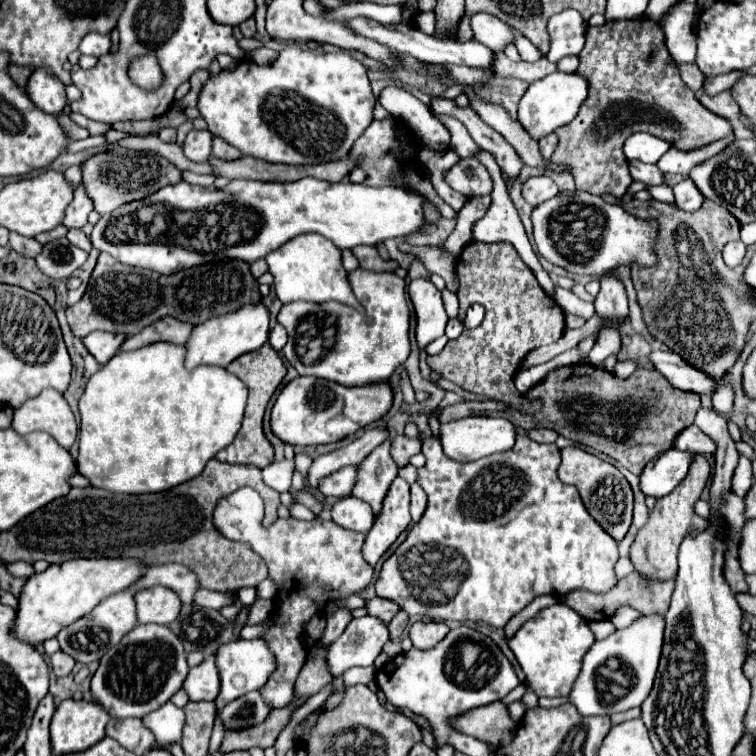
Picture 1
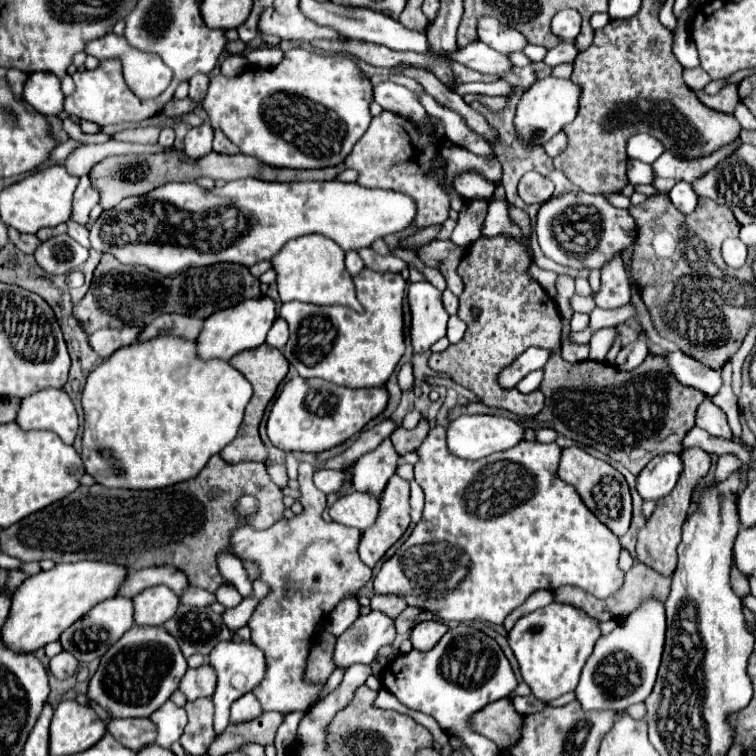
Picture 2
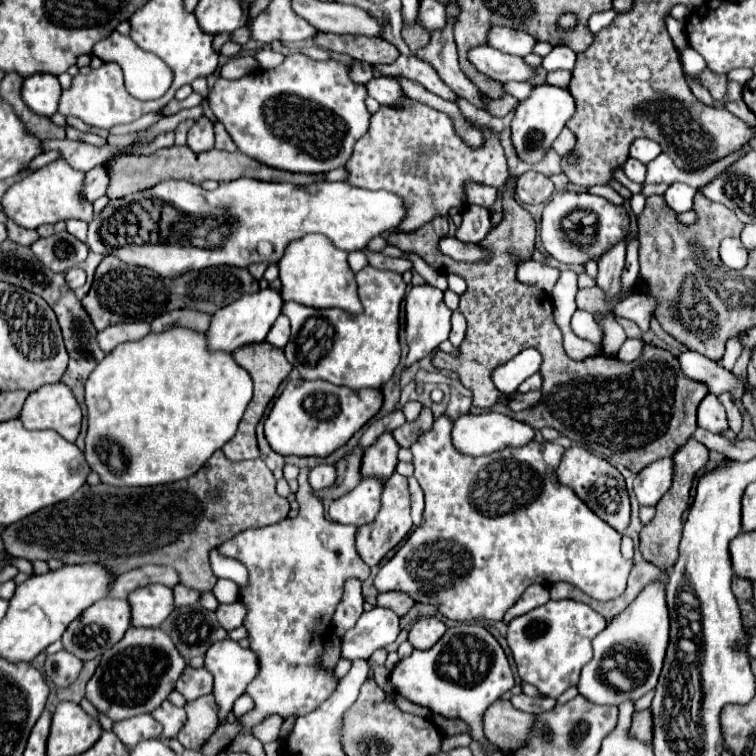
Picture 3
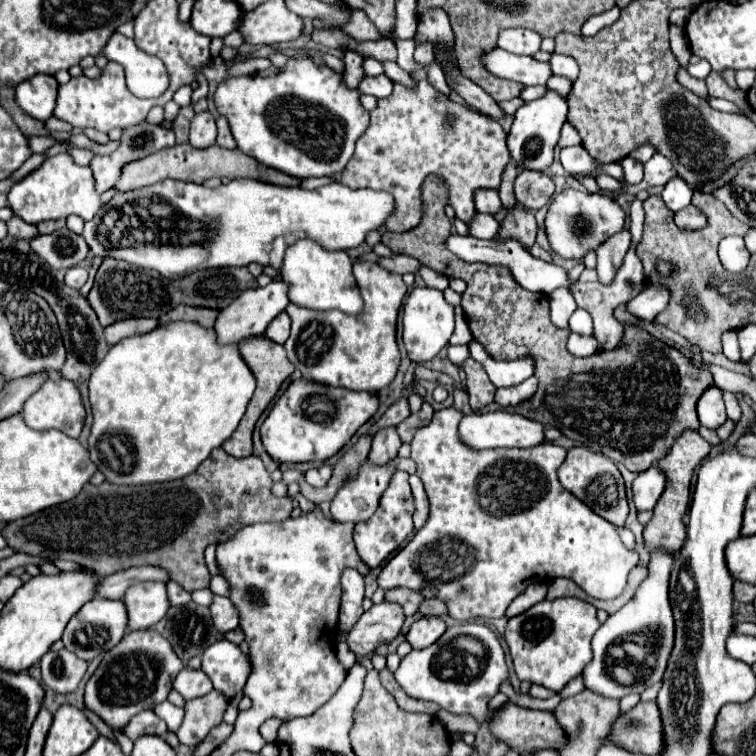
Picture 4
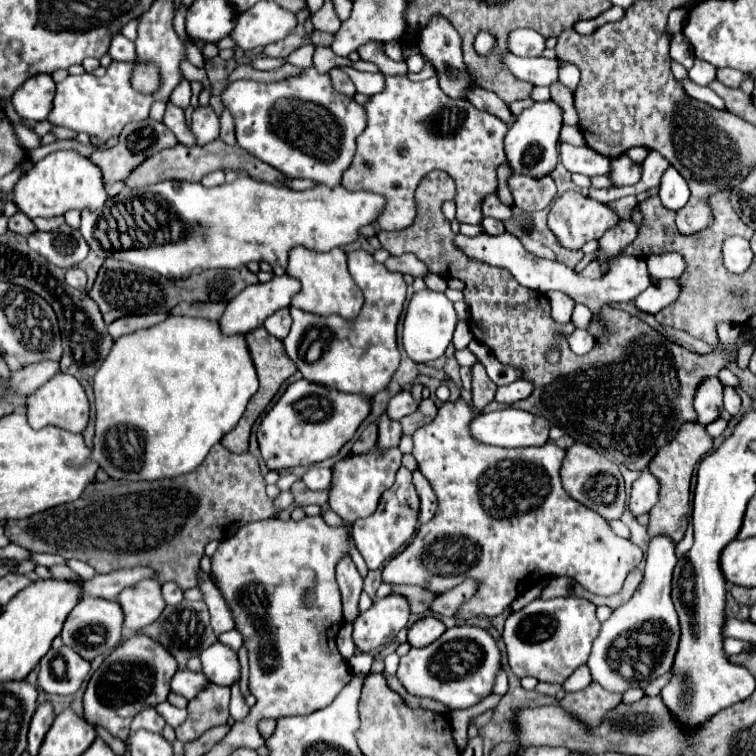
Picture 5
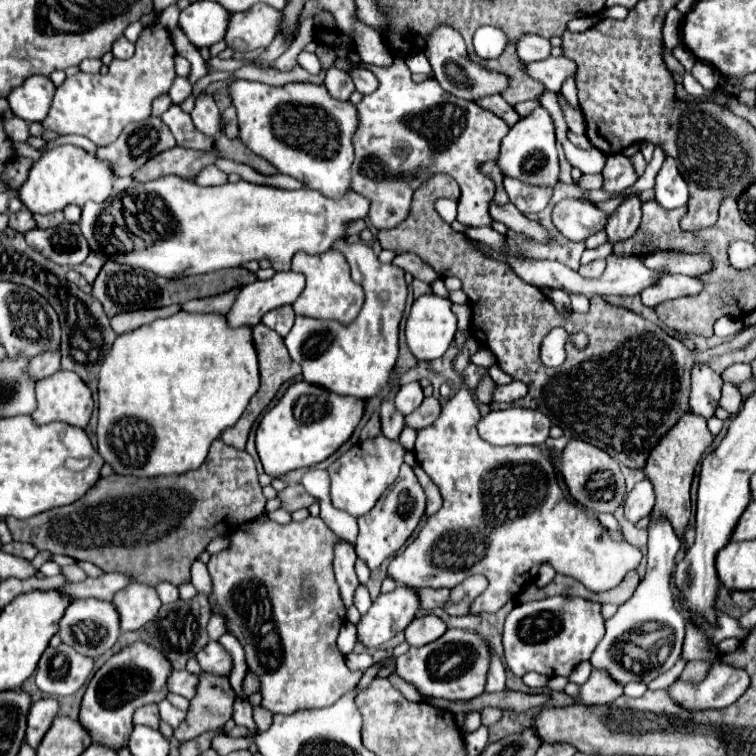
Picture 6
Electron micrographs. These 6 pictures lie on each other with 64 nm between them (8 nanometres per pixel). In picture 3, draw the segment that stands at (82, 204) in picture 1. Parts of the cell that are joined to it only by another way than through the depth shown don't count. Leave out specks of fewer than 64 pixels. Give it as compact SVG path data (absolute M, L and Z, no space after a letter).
M104 162L104 164L92 168L90 172L86 172L82 198L86 202L96 202L100 196L104 196L106 188L108 188L108 172L106 172L106 162Z

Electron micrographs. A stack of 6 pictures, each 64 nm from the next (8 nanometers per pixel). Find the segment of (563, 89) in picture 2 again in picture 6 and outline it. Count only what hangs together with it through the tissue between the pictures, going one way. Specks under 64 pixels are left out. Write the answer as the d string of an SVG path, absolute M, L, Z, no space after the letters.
M538 106L528 116L518 120L516 126L510 128L510 132L502 140L498 166L502 168L504 176L512 176L522 182L530 182L538 186L556 186L558 182L556 134L554 134L554 122L544 106Z

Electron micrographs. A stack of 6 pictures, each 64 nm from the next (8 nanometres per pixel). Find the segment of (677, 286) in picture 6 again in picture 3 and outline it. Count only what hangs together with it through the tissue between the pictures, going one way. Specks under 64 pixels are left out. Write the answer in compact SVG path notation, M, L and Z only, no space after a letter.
M640 292L640 294L630 294L622 302L618 302L612 308L612 316L614 318L628 318L628 320L636 322L642 332L646 332L650 318L654 314L654 308L656 308L656 300L650 298L648 294Z

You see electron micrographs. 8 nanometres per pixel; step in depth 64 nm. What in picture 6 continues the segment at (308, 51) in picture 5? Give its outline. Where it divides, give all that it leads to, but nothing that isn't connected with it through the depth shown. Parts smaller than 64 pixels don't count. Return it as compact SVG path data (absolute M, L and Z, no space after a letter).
M302 51L298 55L297 62L302 68L308 70L313 75L319 74L322 68L316 54L311 54L311 52Z

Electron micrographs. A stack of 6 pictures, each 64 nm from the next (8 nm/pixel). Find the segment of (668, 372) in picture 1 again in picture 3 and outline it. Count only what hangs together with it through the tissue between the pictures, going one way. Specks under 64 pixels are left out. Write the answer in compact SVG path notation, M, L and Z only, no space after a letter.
M690 350L682 352L678 356L678 364L680 364L680 370L684 372L684 376L688 376L690 380L696 380L700 384L706 384L710 394L718 396L726 390L740 386L738 378L732 372L724 370L718 362L712 362L698 352L690 352Z

